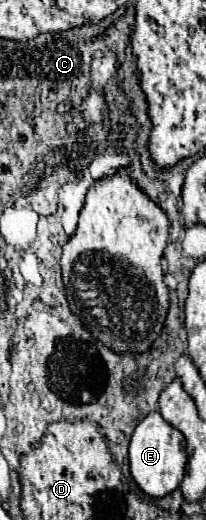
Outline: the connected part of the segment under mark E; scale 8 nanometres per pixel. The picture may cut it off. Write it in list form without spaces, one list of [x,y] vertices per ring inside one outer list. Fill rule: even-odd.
[[[148,413],[144,421],[138,423],[130,439],[130,475],[136,481],[136,485],[152,499],[166,497],[168,493],[180,487],[186,461],[188,453],[182,433],[174,429],[170,423],[166,423],[160,413]]]

